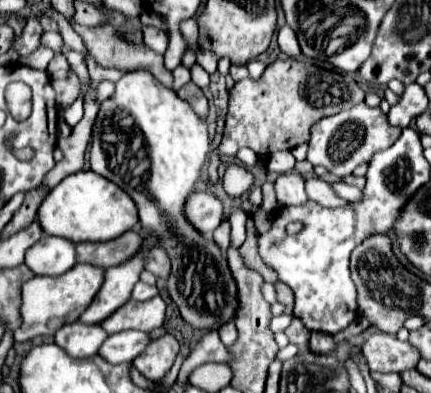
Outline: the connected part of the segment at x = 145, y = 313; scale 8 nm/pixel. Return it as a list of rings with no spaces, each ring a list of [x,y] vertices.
[[[154,296],[152,300],[146,300],[146,302],[128,300],[122,308],[112,312],[102,322],[102,328],[106,328],[108,334],[116,334],[122,330],[150,332],[162,326],[164,312],[166,312],[166,302],[160,296]]]

